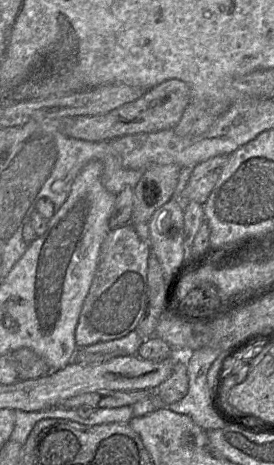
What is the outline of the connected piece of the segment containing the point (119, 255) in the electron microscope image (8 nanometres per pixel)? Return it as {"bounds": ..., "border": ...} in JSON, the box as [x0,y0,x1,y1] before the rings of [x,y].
{"bounds":[75,224,150,349],"border":[[[125,224],[108,233],[101,245],[97,270],[76,326],[75,341],[78,349],[99,342],[120,339],[135,330],[147,307],[150,253],[148,242],[139,237],[132,224]]]}

